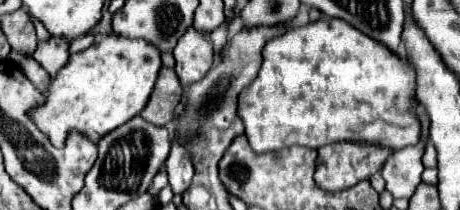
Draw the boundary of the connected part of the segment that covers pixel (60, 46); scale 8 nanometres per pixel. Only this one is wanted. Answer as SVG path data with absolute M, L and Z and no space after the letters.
M51 36L49 40L41 40L37 46L37 52L33 58L49 72L53 78L59 68L63 68L69 62L69 42L61 36Z

